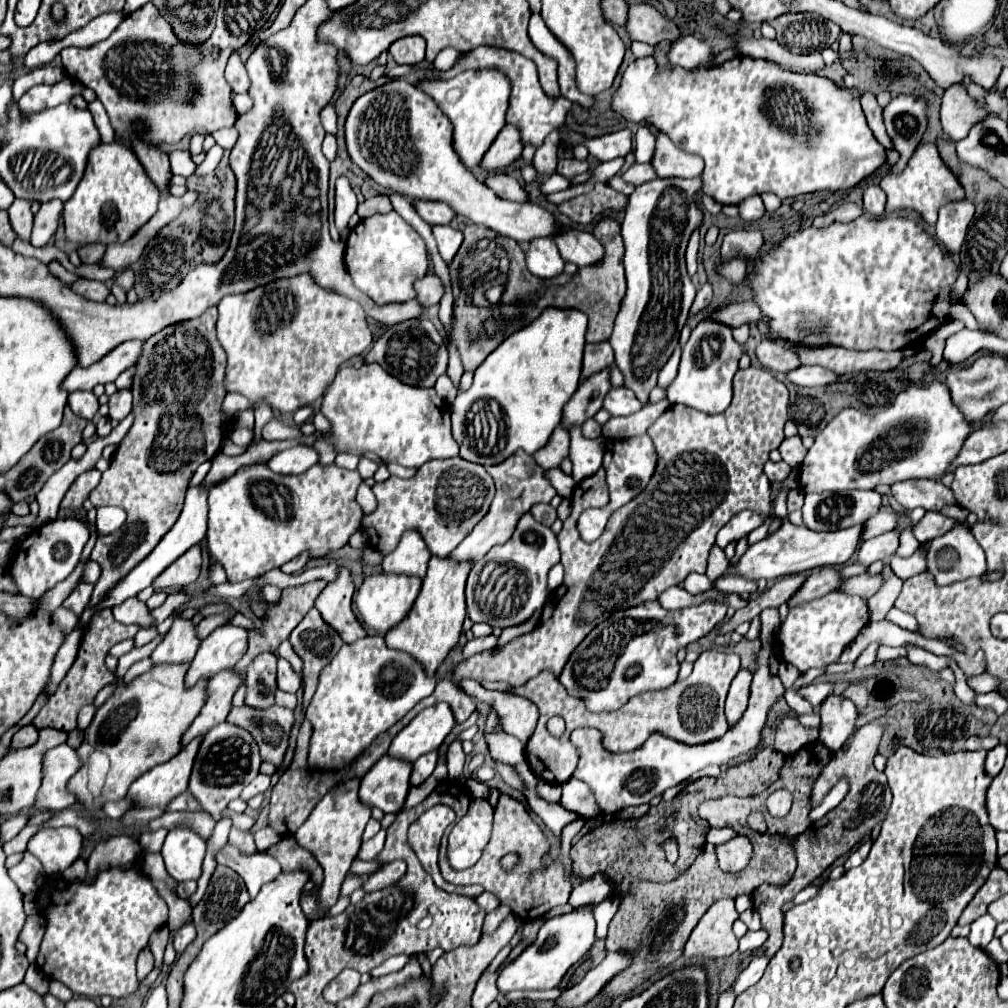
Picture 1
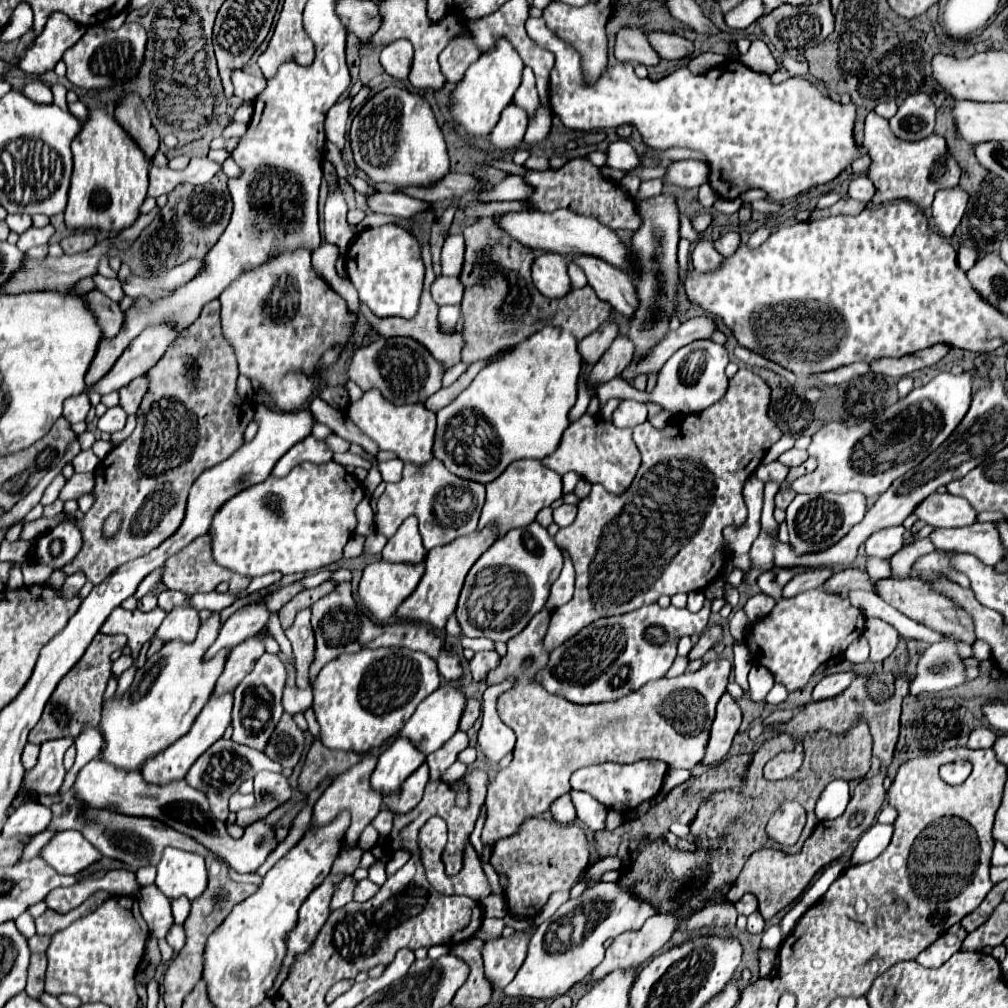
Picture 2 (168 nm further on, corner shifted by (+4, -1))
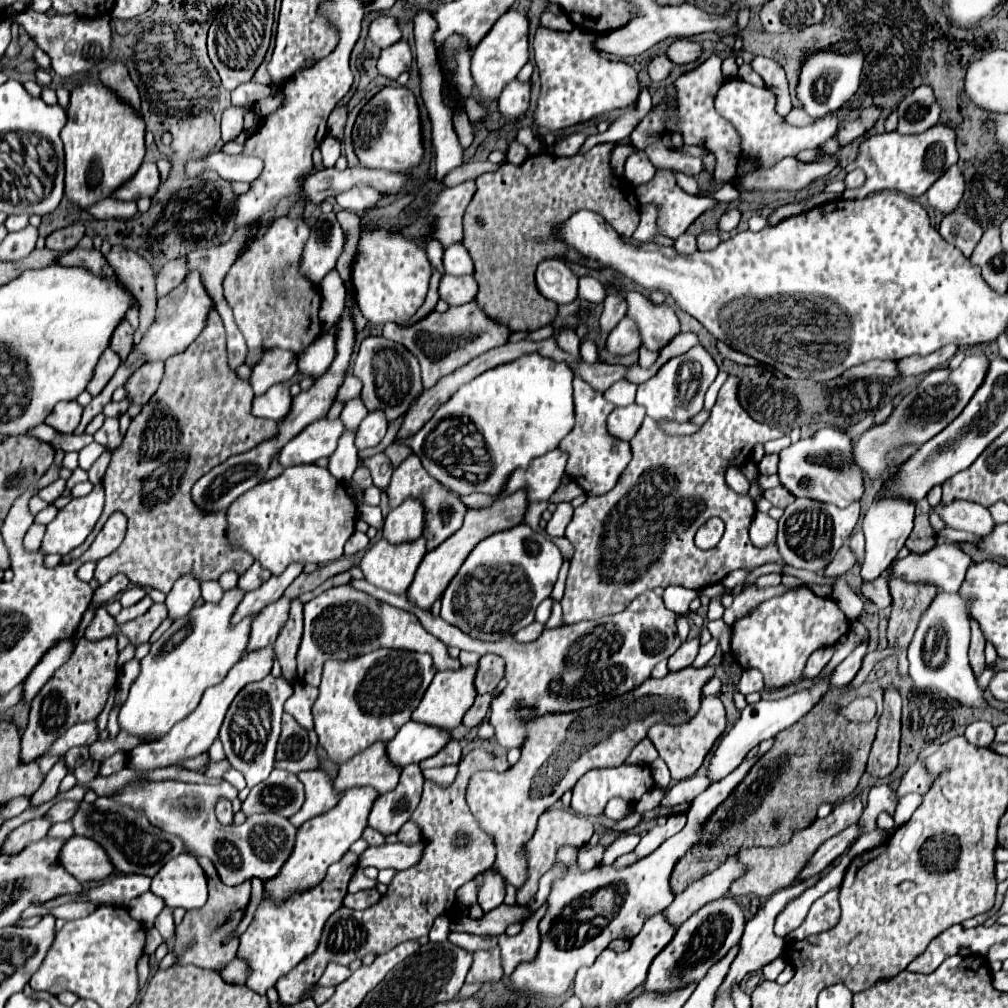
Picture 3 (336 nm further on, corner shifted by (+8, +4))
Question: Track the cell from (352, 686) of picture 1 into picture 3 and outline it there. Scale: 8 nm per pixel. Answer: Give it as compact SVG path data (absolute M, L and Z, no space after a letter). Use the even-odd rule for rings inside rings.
M379 648L373 650L371 654L355 656L349 660L327 660L323 666L319 696L313 704L313 718L315 718L315 732L319 736L319 746L325 748L325 752L335 764L345 764L349 758L363 752L373 742L389 742L399 732L399 728L411 720L411 712L421 702L433 676L435 676L433 658L429 654L407 650Z

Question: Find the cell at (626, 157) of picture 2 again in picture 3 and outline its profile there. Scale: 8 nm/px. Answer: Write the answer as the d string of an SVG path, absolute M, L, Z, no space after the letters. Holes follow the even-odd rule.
M643 152L631 154L625 162L625 180L631 186L641 186L641 184L651 182L655 172L657 172L657 168L649 162L649 158Z

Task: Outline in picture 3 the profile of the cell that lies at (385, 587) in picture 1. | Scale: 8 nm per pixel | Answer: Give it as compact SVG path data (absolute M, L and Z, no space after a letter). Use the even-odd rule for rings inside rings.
M381 538L365 552L359 568L363 570L365 580L373 586L383 588L391 594L405 594L425 552L427 550L423 538L397 546Z

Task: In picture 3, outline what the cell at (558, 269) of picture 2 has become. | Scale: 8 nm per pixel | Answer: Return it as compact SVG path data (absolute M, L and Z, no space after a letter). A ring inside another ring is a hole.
M547 258L537 266L539 292L557 304L569 304L577 298L577 276L559 258Z

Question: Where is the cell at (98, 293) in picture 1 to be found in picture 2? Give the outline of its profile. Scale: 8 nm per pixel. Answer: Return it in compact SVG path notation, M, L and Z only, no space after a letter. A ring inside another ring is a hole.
M91 291L87 293L87 301L91 303L91 309L95 311L95 317L99 319L99 325L103 327L105 337L117 337L117 333L121 331L125 317L123 311L119 309L117 303L113 303L107 295L103 295L101 291Z

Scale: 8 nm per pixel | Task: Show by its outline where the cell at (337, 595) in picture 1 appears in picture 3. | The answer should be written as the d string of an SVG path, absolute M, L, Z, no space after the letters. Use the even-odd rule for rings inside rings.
M343 584L319 594L305 604L305 632L297 654L297 674L305 684L319 686L321 668L327 658L347 660L359 654L367 654L379 646L429 652L433 656L433 666L439 672L461 668L461 662L449 656L447 646L443 646L443 642L439 642L439 638L435 638L431 632L423 630L423 624L419 618L415 618L415 614L387 606L385 602L371 598L365 592Z

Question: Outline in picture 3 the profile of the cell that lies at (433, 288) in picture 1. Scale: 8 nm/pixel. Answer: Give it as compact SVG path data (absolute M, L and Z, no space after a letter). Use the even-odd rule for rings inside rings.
M445 274L439 282L439 296L449 306L461 306L475 298L477 282L473 276L449 276Z

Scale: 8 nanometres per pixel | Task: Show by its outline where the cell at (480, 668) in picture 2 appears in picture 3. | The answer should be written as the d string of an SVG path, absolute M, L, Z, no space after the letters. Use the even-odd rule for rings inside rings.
M485 654L479 658L479 670L475 674L475 690L477 694L493 692L499 684L499 680L505 674L503 658L497 654Z

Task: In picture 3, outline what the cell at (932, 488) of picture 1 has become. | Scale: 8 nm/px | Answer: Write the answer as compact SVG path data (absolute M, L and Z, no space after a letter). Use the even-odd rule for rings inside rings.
M955 500L951 504L939 502L931 510L935 514L939 514L947 526L951 526L955 530L965 530L965 532L971 532L977 536L989 534L995 526L989 510L975 502L967 502L967 500Z

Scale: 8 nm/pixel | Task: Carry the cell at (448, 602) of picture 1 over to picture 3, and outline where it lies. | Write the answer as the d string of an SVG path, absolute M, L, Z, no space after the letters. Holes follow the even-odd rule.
M517 490L515 494L511 496L505 496L505 498L499 498L495 500L491 506L487 508L471 508L465 516L465 522L463 526L451 536L447 538L443 544L439 544L435 550L427 552L423 562L419 564L419 570L415 574L415 580L411 582L409 590L407 590L407 598L413 606L419 606L423 610L431 610L431 606L435 604L435 600L439 600L443 596L443 590L445 586L451 582L451 578L459 572L459 566L465 562L465 558L469 556L469 552L481 542L485 540L487 536L499 532L499 530L507 530L507 528L513 528L515 524L521 524L523 522L523 514L527 510L527 498L525 498L525 490Z

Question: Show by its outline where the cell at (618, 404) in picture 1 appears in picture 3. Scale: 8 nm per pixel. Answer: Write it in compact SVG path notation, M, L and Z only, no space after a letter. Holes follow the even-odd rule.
M629 404L625 408L615 408L607 418L609 432L619 440L631 440L635 430L639 430L645 418L645 410L639 404Z

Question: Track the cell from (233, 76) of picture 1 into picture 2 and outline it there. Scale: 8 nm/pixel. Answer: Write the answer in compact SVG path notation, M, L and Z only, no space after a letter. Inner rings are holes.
M235 71L233 85L235 85L235 97L253 101L267 87L267 81L263 77L251 77L251 75L245 75L243 71Z

